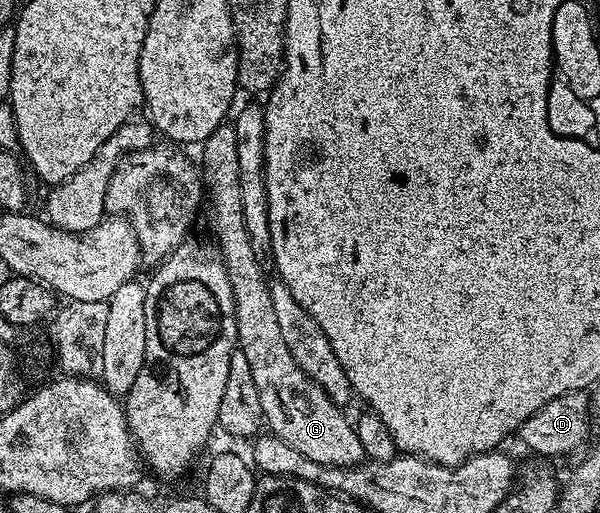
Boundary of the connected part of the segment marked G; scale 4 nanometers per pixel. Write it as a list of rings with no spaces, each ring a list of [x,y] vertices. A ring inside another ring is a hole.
[[[224,124],[206,138],[201,144],[203,150],[202,173],[211,181],[211,222],[215,228],[215,242],[218,257],[223,259],[223,267],[229,276],[229,288],[233,288],[233,304],[237,316],[237,349],[245,352],[245,360],[249,360],[249,368],[253,371],[253,384],[257,384],[257,396],[261,396],[261,412],[266,429],[276,434],[289,448],[301,452],[301,456],[309,456],[317,464],[333,464],[334,466],[357,466],[364,461],[361,440],[357,440],[352,419],[346,418],[344,407],[333,404],[325,392],[293,360],[293,352],[289,352],[284,338],[281,336],[281,324],[277,324],[277,316],[273,312],[273,296],[269,278],[266,278],[264,267],[257,264],[253,256],[249,235],[245,230],[244,209],[241,204],[241,181],[238,176],[237,132],[234,125]]]

